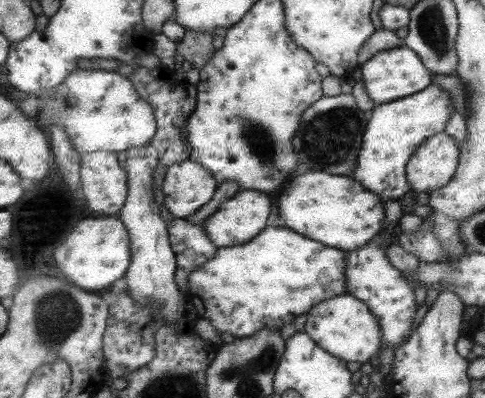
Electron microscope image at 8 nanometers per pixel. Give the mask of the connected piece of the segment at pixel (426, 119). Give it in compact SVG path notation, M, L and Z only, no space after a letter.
M431 84L411 97L381 104L373 112L368 112L370 121L364 134L364 146L361 148L355 175L351 177L373 194L379 195L383 204L399 201L404 194L411 192L412 185L407 177L408 162L429 137L443 133L448 128L456 112L449 95L441 86Z

